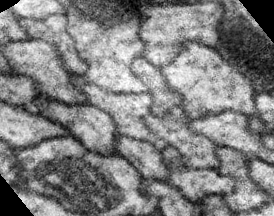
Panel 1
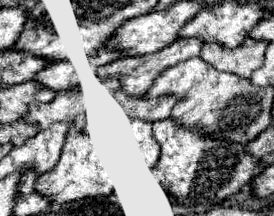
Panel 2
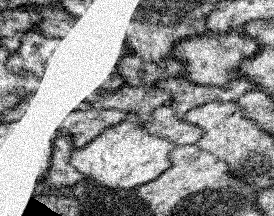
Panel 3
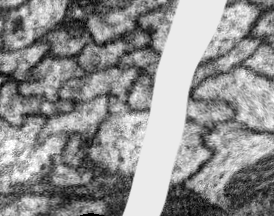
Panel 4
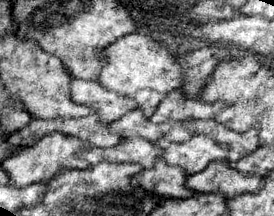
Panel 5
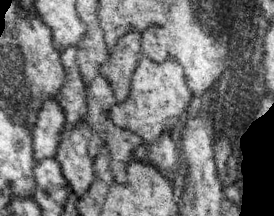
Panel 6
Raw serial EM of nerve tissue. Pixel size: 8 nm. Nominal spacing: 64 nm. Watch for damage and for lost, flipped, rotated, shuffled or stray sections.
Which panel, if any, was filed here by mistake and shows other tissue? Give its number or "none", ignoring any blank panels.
none

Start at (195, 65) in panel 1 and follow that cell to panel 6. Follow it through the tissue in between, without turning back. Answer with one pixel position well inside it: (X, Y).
(157, 98)

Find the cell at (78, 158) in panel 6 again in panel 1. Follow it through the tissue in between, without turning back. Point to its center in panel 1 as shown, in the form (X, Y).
(194, 184)

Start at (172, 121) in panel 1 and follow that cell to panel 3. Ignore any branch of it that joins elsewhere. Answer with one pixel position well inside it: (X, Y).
(142, 101)

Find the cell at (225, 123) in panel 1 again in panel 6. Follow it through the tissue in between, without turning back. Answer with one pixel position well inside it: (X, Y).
(120, 142)

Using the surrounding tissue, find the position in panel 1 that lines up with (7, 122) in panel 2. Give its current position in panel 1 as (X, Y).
(217, 176)

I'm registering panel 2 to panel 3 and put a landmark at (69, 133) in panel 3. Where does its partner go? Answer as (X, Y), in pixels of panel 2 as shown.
(42, 152)

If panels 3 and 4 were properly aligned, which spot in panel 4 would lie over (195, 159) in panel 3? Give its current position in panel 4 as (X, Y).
(231, 144)

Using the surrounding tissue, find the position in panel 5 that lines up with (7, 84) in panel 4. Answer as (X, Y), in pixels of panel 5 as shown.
(243, 157)

